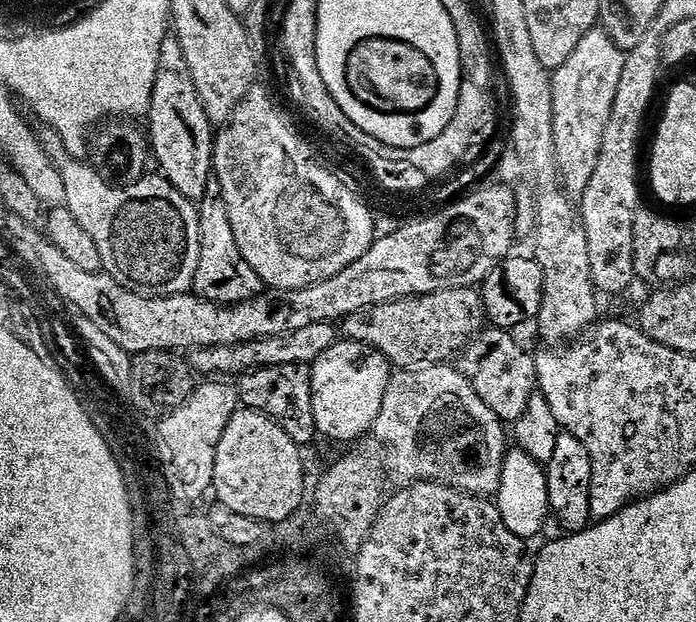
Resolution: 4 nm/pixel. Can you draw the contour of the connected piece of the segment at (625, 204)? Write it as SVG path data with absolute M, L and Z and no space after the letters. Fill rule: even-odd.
M649 34L641 45L624 61L622 82L618 82L616 109L610 114L606 134L602 138L602 150L594 178L586 186L584 195L579 197L578 211L584 221L586 242L590 246L590 274L597 289L604 292L624 292L631 286L636 276L636 267L632 261L634 254L634 222L641 211L640 205L640 139L644 136L644 107L656 96L656 79L662 69L662 44L655 35Z

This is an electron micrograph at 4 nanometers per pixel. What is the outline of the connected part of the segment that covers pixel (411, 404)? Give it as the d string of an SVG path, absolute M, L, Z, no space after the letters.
M447 363L433 364L423 368L393 371L386 386L386 398L378 421L380 440L388 451L388 468L397 485L444 484L457 488L470 496L495 497L502 482L504 458L510 451L510 440L504 437L505 425L478 398L474 386L455 367Z

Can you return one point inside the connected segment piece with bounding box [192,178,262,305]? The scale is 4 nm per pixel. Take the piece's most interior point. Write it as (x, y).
(223, 276)

